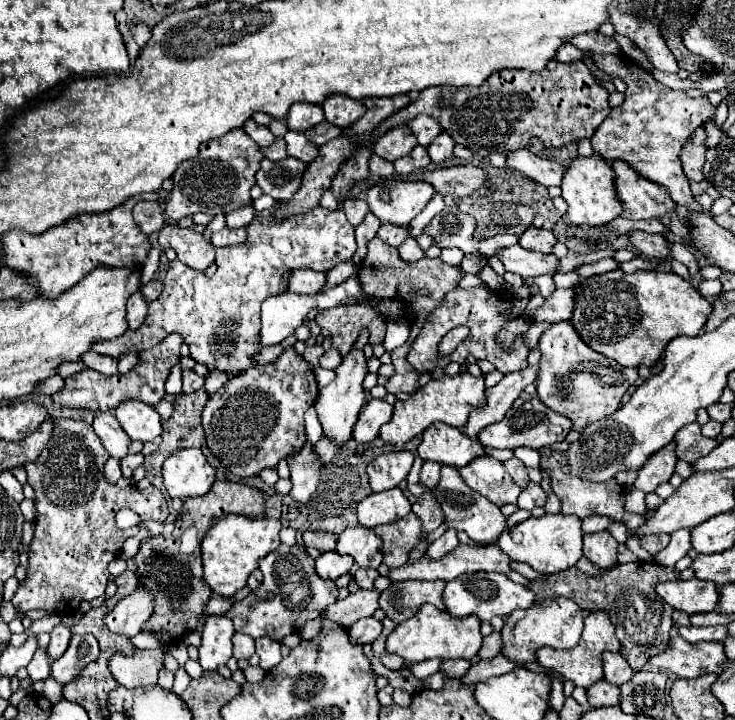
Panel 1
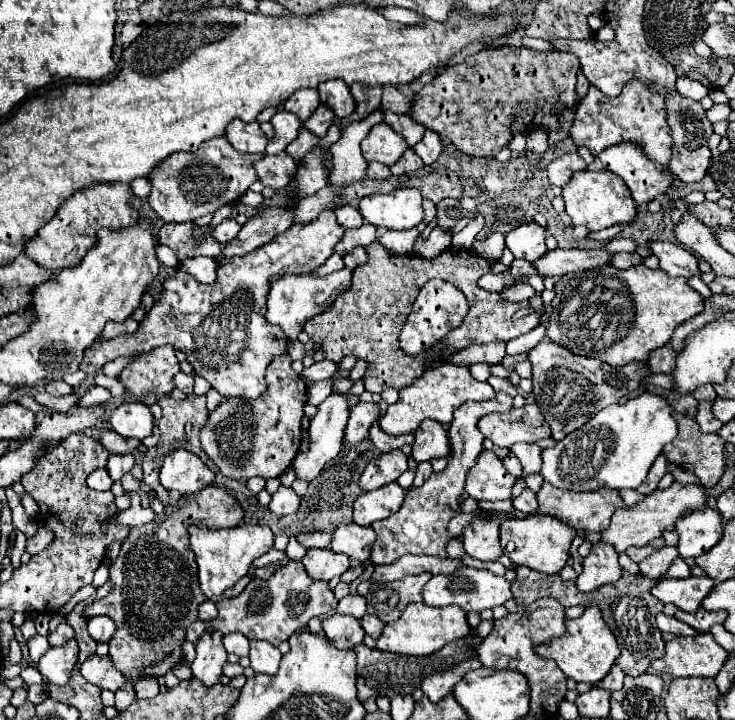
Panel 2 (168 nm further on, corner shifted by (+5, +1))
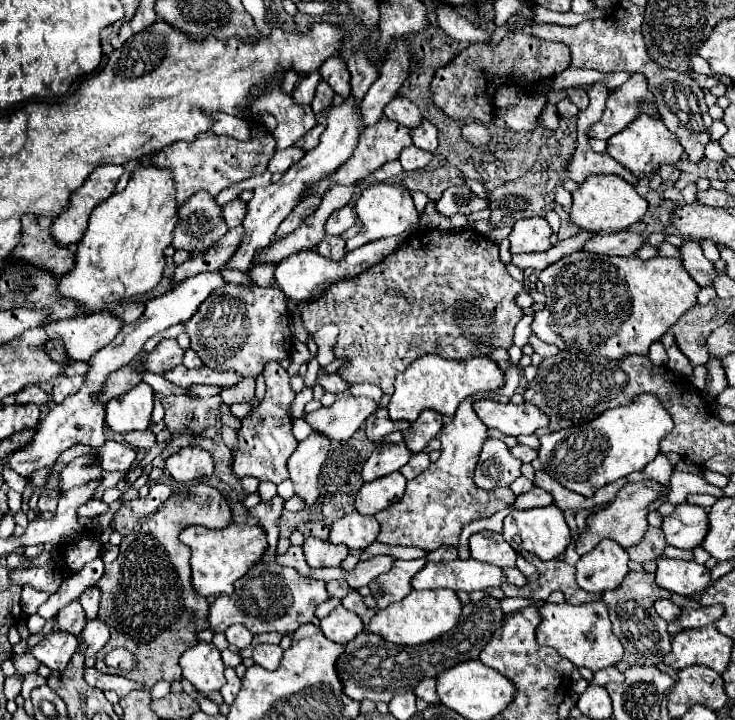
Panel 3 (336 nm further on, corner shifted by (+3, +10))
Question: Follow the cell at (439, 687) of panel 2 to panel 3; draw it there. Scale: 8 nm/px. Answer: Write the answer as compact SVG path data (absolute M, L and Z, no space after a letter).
M424 679L424 681L420 681L420 685L412 693L418 699L424 699L428 703L438 703L436 701L436 689L434 689L434 685L436 685L436 679Z

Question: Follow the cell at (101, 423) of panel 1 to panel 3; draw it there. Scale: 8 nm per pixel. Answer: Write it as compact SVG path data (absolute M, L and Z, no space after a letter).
M146 429L146 431L136 431L136 433L126 433L124 435L124 441L130 445L130 447L136 447L136 449L150 449L154 443L156 443L156 435L152 433L152 429Z

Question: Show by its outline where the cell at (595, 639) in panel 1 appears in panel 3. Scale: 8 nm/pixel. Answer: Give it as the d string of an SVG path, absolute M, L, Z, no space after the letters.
M542 603L540 605L540 625L536 629L536 641L540 645L554 647L562 657L572 661L576 667L588 667L592 671L606 669L608 665L616 665L622 659L622 645L612 633L612 623L608 619L608 609L604 603Z

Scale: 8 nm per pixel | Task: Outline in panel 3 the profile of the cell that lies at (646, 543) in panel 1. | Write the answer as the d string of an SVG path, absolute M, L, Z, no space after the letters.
M648 527L642 541L628 549L628 555L636 563L646 563L646 561L654 561L654 559L662 557L664 547L666 547L666 539L664 539L662 529L660 527Z

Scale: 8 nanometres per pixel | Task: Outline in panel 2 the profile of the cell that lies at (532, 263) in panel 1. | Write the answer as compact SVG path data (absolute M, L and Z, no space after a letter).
M602 248L594 250L548 250L542 258L534 260L534 268L542 278L546 276L564 276L568 272L590 270L596 266L604 266L610 260L610 254Z

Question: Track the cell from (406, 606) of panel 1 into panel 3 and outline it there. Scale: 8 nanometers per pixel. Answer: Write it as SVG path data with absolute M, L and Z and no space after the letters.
M396 559L388 573L376 577L376 581L372 581L372 585L368 585L368 587L372 589L372 597L376 599L378 607L384 609L386 605L390 605L394 601L402 601L412 591L412 587L410 587L412 577L424 565L426 565L426 559L410 559L410 561Z

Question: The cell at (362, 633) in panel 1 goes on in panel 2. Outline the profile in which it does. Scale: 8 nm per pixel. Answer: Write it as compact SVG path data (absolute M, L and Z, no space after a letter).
M334 614L328 620L324 620L322 630L326 632L326 638L340 650L354 648L364 640L364 628L354 616Z

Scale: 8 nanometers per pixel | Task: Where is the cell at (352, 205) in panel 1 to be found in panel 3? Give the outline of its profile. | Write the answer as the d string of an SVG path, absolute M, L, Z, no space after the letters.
M344 205L340 209L336 209L328 219L326 219L326 235L340 235L342 231L350 229L356 221L356 215L352 213L352 205Z

